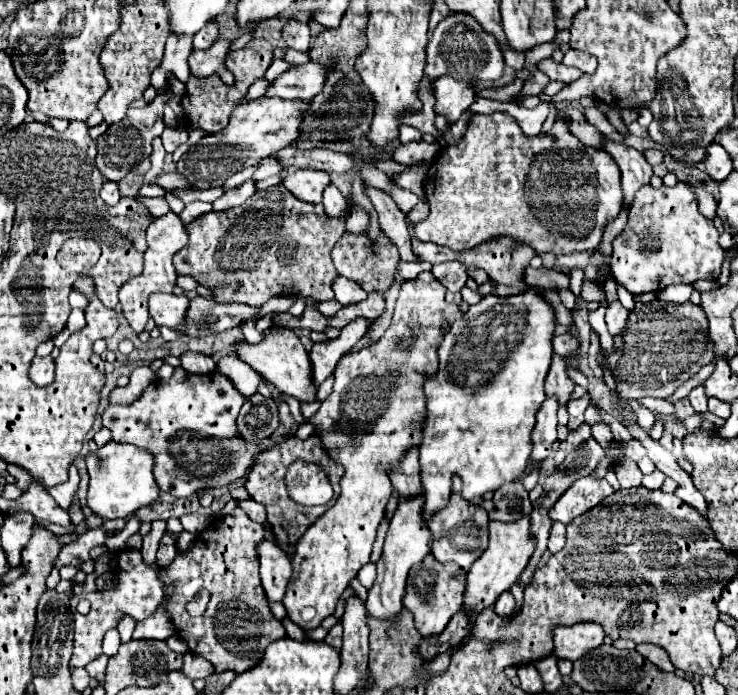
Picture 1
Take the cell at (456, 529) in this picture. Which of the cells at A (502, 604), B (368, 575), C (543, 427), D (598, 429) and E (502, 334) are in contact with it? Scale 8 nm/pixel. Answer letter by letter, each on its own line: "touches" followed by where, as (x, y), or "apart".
A: apart
B: apart
C: apart
D: apart
E: touches (443, 506)

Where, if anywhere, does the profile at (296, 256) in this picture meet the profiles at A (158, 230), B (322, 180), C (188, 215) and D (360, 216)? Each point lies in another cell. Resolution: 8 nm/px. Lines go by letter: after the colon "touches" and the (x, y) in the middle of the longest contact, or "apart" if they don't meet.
A: touches (179, 250)
B: touches (297, 197)
C: touches (198, 217)
D: touches (345, 224)

